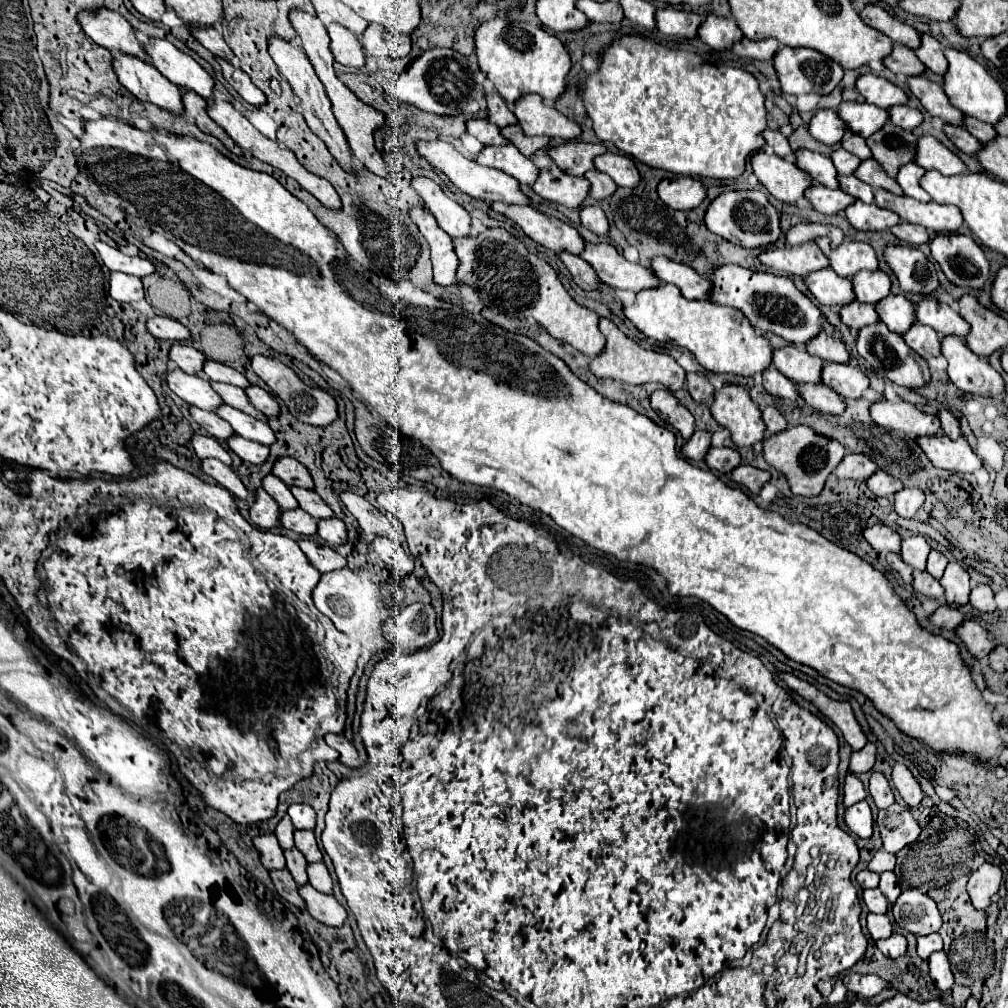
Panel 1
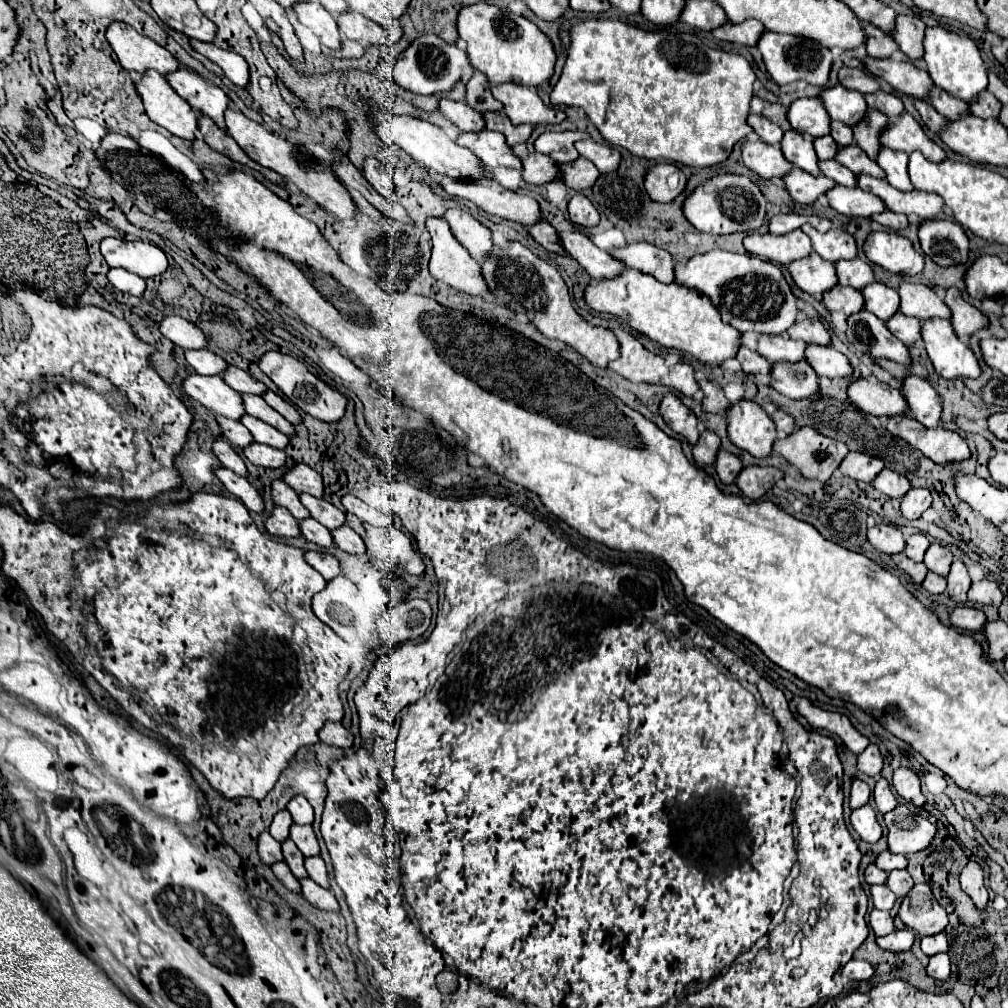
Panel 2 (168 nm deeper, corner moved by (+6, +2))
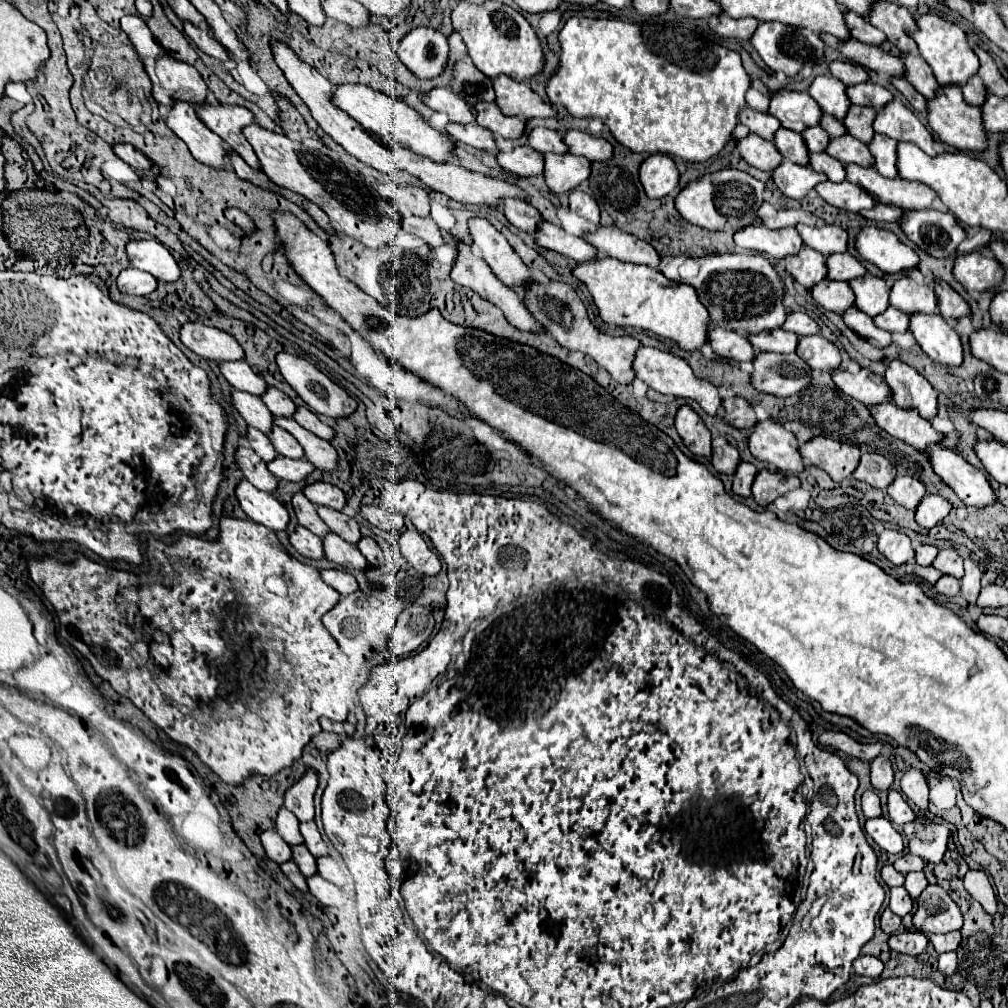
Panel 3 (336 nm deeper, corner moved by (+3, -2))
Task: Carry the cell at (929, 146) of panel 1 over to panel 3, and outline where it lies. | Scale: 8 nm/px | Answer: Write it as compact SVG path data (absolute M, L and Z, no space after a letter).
M899 99L889 103L889 107L885 107L883 111L879 111L879 115L873 123L873 129L875 129L875 133L893 137L897 141L915 143L917 147L921 147L931 157L937 155L933 135L917 119L917 115L909 107L905 107Z

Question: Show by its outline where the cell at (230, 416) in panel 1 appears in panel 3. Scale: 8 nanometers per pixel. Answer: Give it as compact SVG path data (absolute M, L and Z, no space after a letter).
M273 427L267 433L267 437L279 455L291 457L291 459L303 459L303 449L297 443L297 439L293 439L293 435L289 435L287 431L281 431L281 427Z

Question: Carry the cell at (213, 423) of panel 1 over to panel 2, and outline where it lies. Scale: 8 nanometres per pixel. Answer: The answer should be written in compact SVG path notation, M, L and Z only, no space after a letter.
M220 417L218 419L220 427L222 427L222 433L226 435L226 439L234 445L234 447L248 447L248 443L254 443L254 437L250 435L250 431L240 423L240 421L232 421L232 419L226 419L226 417Z

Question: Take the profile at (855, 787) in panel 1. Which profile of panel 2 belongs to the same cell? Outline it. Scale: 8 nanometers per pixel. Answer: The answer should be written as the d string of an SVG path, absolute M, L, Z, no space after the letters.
M854 779L852 793L850 793L850 807L858 809L858 807L864 807L868 801L870 801L870 787L864 781Z

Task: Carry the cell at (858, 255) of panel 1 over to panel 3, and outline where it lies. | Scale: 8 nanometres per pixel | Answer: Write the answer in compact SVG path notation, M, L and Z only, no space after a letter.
M819 223L815 227L797 225L797 231L801 233L807 247L823 253L825 257L833 255L833 253L845 253L847 251L847 231L841 227Z

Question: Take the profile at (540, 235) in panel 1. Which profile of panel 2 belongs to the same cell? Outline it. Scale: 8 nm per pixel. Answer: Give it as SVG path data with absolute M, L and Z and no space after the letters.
M442 177L440 185L448 195L470 199L486 213L498 215L502 219L516 221L522 225L538 223L540 219L540 207L534 197L528 197L518 191L508 191L494 179L484 177L478 181L458 181Z

